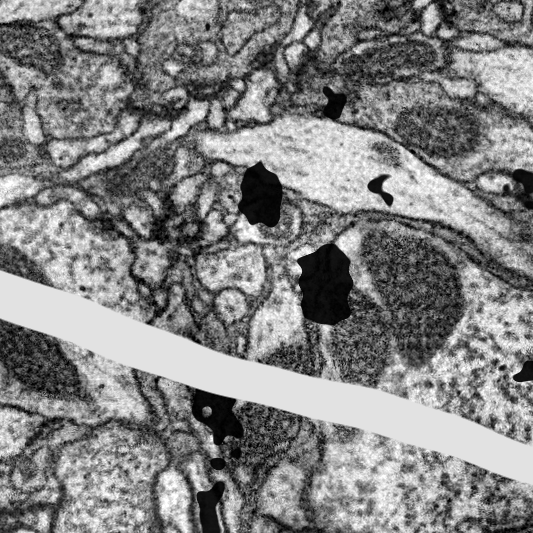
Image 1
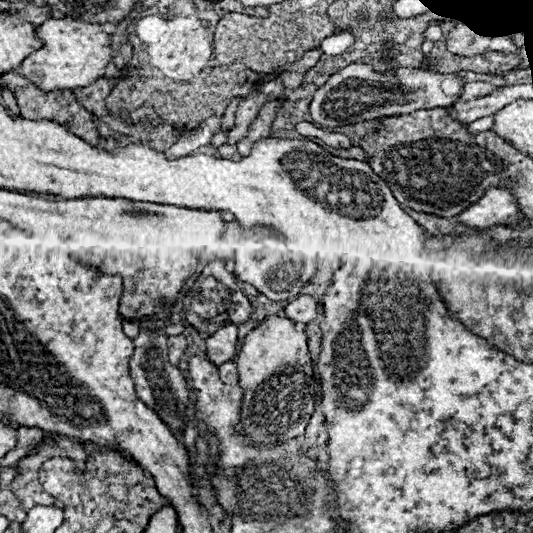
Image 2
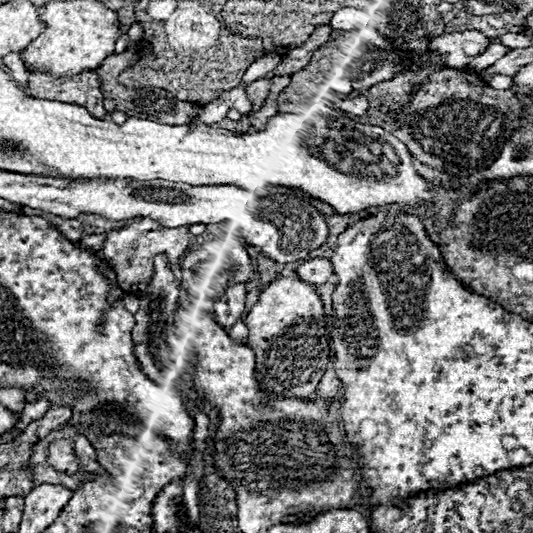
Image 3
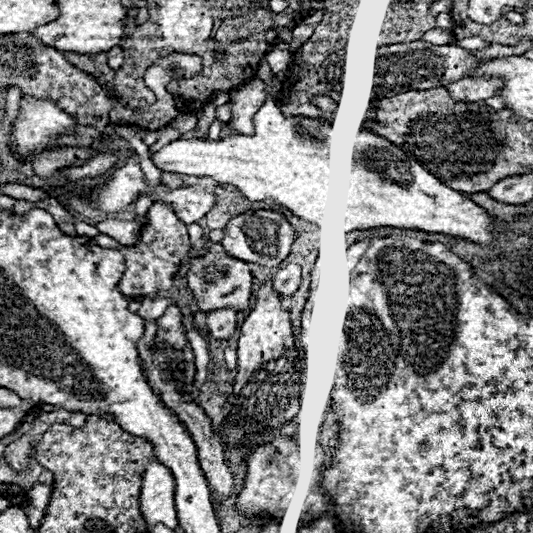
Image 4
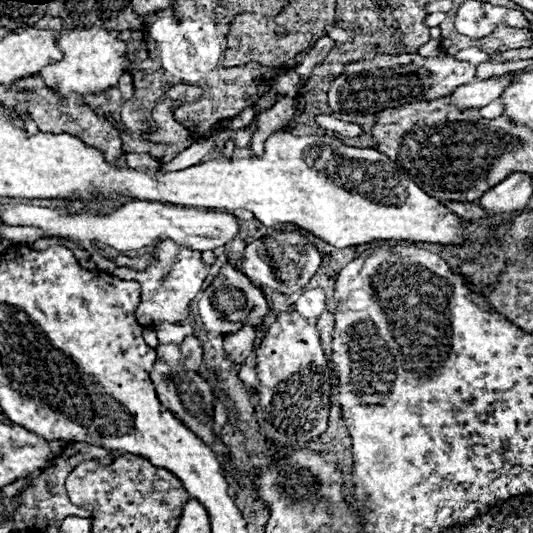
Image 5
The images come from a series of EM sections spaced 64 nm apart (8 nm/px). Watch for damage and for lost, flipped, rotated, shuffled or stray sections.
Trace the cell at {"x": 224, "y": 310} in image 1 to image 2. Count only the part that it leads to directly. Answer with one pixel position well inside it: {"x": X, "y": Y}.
{"x": 222, "y": 347}

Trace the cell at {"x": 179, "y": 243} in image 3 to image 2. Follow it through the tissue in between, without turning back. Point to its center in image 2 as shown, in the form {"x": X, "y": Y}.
{"x": 149, "y": 272}

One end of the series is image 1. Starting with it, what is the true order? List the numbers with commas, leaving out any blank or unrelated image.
1, 4, 5, 2, 3

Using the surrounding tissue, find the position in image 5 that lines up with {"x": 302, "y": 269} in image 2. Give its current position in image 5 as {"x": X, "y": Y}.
{"x": 313, "y": 263}

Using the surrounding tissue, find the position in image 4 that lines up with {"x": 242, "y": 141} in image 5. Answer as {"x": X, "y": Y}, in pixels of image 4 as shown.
{"x": 232, "y": 113}

